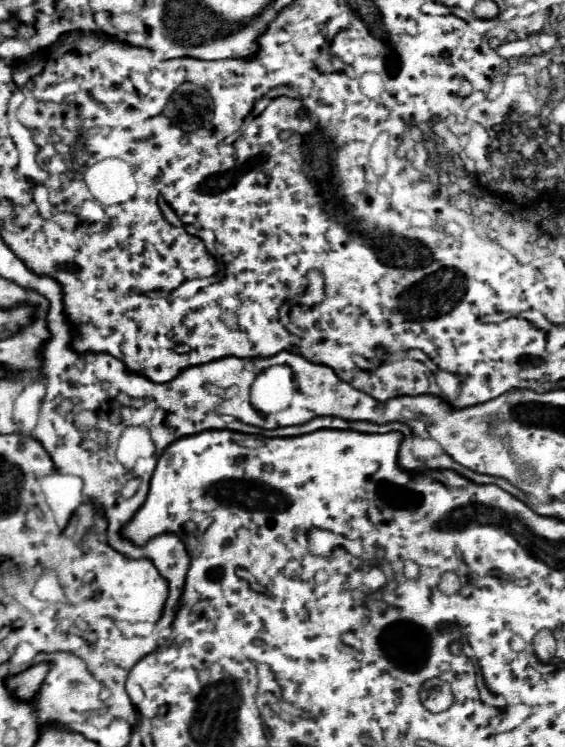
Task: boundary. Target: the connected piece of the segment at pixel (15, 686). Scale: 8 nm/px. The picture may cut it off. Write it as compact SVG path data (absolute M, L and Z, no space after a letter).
M39 663L39 665L31 665L29 669L11 675L5 679L5 687L9 689L9 693L19 699L19 701L31 701L35 697L35 693L39 691L39 685L43 683L41 679L47 677L51 669L51 663Z

